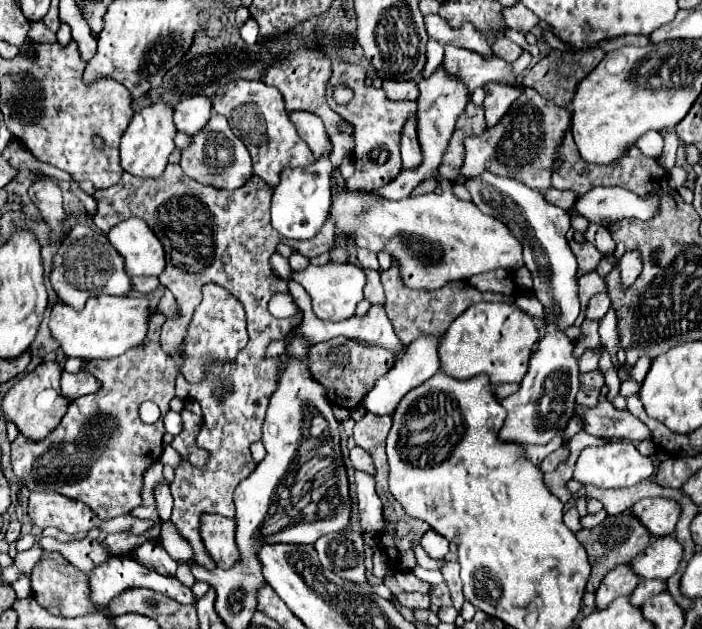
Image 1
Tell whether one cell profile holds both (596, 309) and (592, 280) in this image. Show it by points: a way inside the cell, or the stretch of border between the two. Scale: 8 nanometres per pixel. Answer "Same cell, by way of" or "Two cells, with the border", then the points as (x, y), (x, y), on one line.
Two cells, with the border (583, 311), (586, 306), (586, 301), (588, 301), (594, 293), (607, 293)

